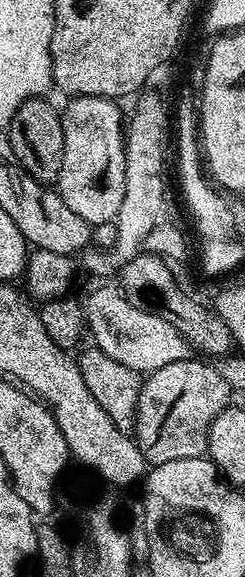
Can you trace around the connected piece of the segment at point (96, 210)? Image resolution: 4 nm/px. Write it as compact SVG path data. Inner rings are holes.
M101 96L72 97L67 111L62 111L63 139L65 152L59 173L57 189L65 204L81 216L81 220L90 222L92 227L99 228L102 222L114 223L121 208L122 197L125 196L126 178L126 148L125 143L125 114L119 111L118 101L102 98Z

